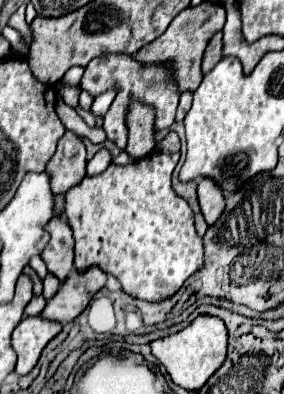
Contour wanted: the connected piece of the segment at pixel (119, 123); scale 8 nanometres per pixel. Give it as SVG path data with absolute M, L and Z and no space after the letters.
M107 54L107 56L93 58L85 66L85 74L83 74L83 80L79 86L83 90L87 90L91 96L99 96L99 94L107 92L109 88L117 88L115 100L113 100L109 112L103 116L103 120L105 120L103 130L105 130L107 138L113 140L119 148L127 146L129 128L125 128L125 112L129 112L129 104L133 104L133 100L155 108L155 124L153 124L155 132L169 128L175 122L179 92L177 92L177 80L173 80L173 64L149 66L149 64L137 62L135 56L129 56L129 54Z

